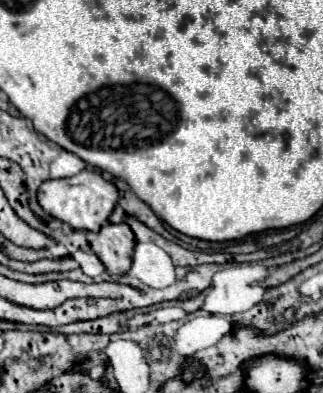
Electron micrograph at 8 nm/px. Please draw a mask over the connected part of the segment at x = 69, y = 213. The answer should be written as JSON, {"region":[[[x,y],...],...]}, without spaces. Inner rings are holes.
{"region":[[[82,170],[72,178],[60,178],[60,180],[46,180],[38,188],[38,204],[42,210],[62,222],[66,222],[74,230],[90,230],[98,232],[112,214],[118,200],[118,190],[112,182],[106,182],[98,172],[94,170]]]}

